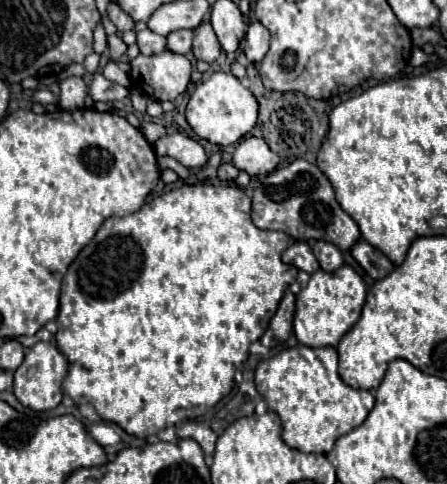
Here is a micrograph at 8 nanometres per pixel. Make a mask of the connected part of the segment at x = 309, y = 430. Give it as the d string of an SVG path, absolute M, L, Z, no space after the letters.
M298 344L294 348L286 348L280 354L262 360L256 368L256 390L266 400L268 408L274 410L282 420L282 438L288 440L290 448L296 448L300 452L312 452L312 454L328 454L334 446L334 442L360 426L375 404L375 397L366 390L360 390L348 386L338 376L338 352L332 346L324 348L310 348L304 344Z

